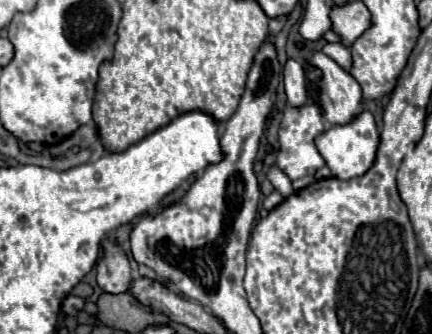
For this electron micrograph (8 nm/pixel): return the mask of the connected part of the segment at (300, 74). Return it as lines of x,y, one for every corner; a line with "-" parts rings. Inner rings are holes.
287,59
285,69
283,69
283,79
285,79
285,93
287,93
287,103
289,105
303,105
307,99
307,85
305,85
305,71
303,65
295,59

